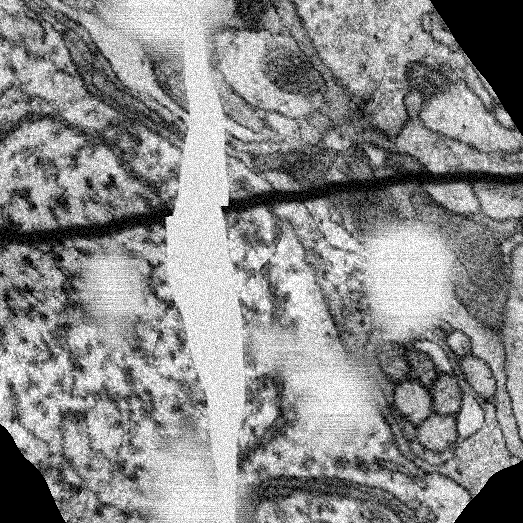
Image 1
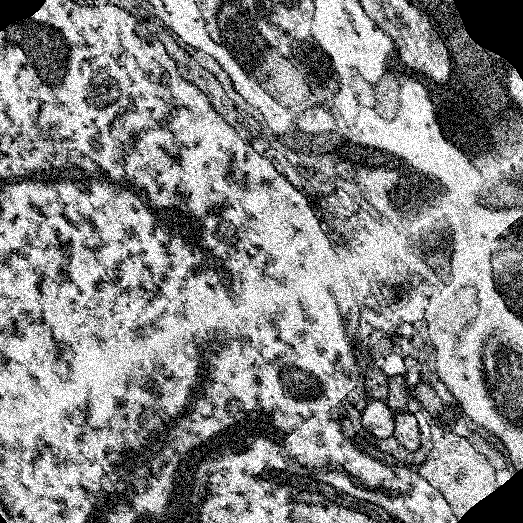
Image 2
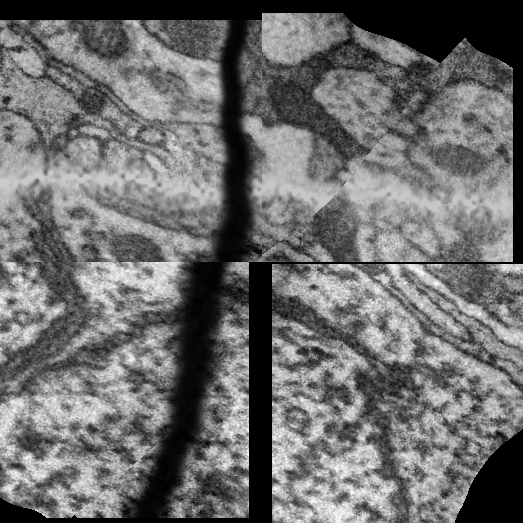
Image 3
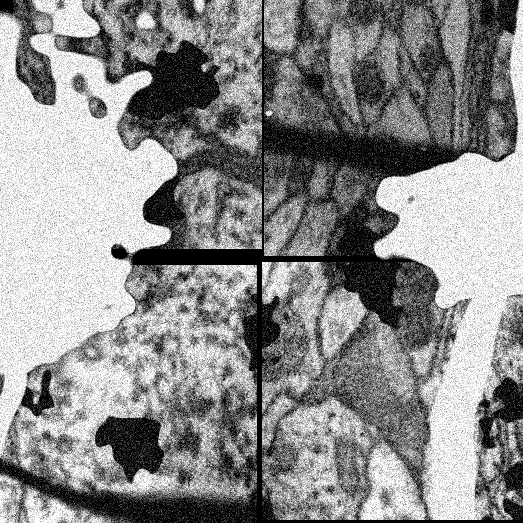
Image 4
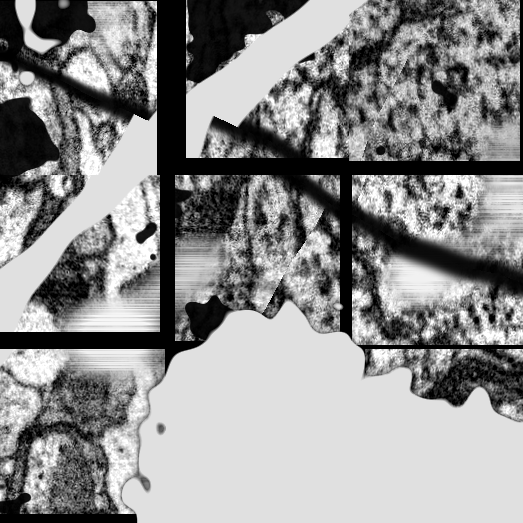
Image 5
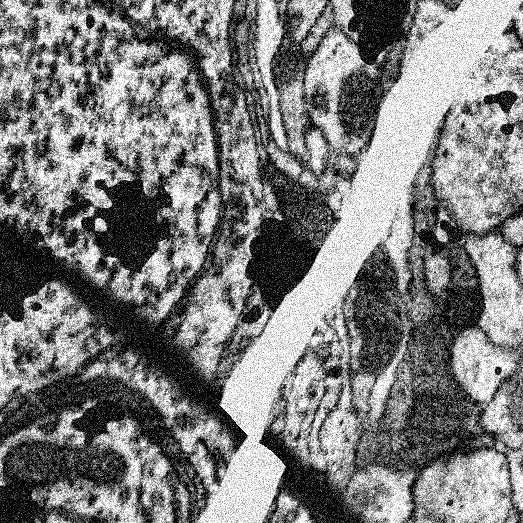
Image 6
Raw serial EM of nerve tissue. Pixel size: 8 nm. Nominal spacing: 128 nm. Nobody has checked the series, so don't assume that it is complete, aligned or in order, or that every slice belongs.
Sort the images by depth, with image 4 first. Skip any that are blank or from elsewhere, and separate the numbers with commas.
4, 1, 6, 5, 3, 2

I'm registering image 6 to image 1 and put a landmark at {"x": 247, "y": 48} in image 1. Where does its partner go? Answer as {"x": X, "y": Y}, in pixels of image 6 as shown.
{"x": 335, "y": 68}

